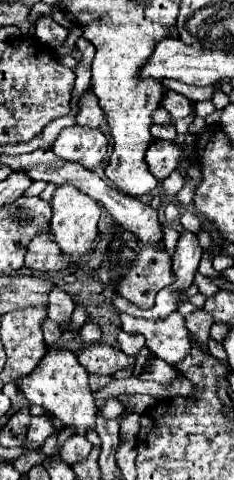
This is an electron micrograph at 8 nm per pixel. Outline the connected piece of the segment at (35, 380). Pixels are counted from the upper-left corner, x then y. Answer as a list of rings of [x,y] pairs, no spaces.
[[[51,348],[43,356],[43,360],[37,364],[37,368],[17,384],[25,392],[25,398],[29,400],[29,404],[47,408],[63,422],[63,426],[73,428],[75,434],[79,436],[85,436],[89,430],[95,430],[95,422],[97,422],[97,406],[95,406],[95,398],[89,388],[87,376],[89,376],[87,370],[79,364],[73,352]]]

